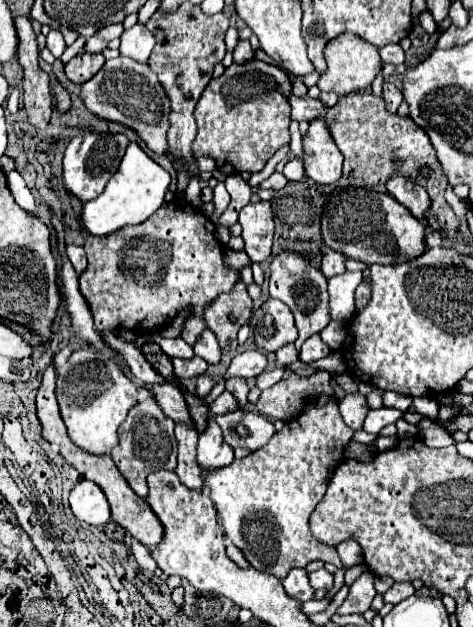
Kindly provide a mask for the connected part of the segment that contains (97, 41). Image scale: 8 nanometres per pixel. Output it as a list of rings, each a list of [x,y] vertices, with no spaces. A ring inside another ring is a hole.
[[[113,24],[113,26],[105,26],[101,28],[95,36],[91,36],[85,44],[85,52],[89,54],[97,54],[97,52],[103,52],[107,48],[107,44],[113,40],[113,38],[119,38],[123,34],[123,24]]]

